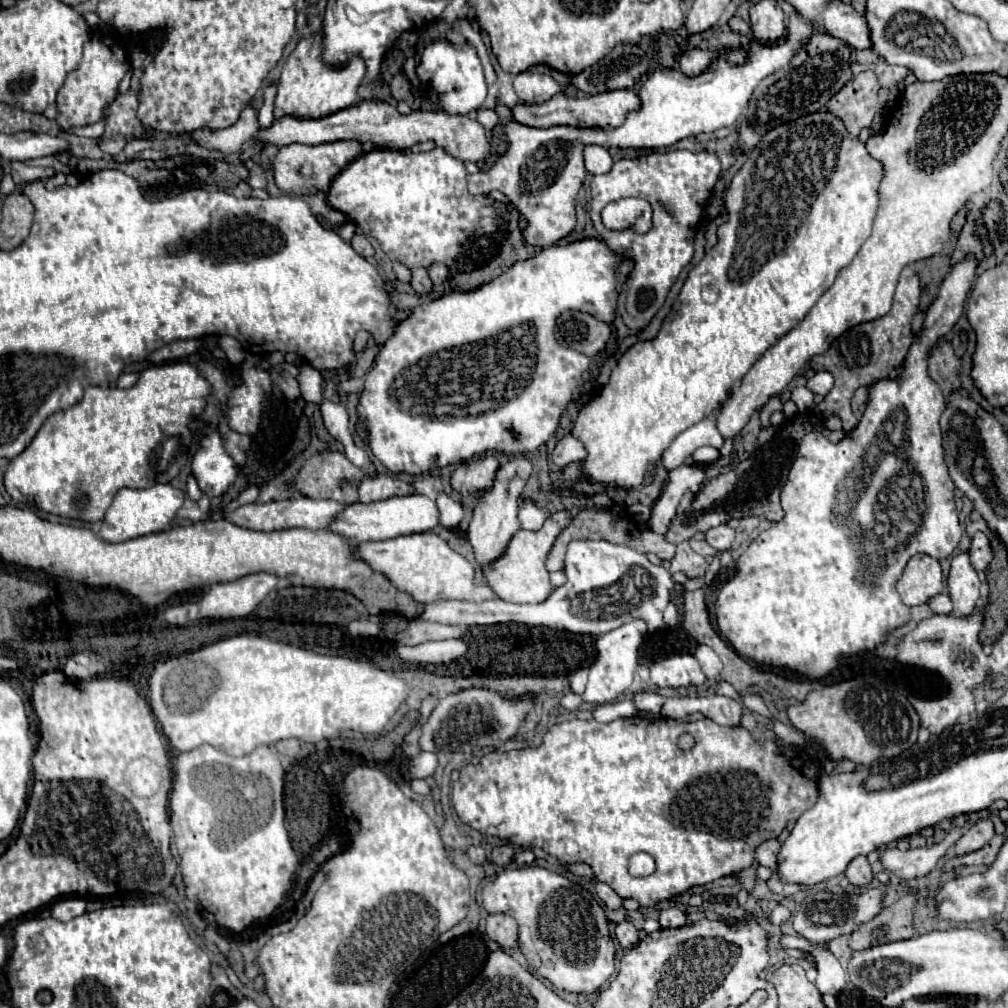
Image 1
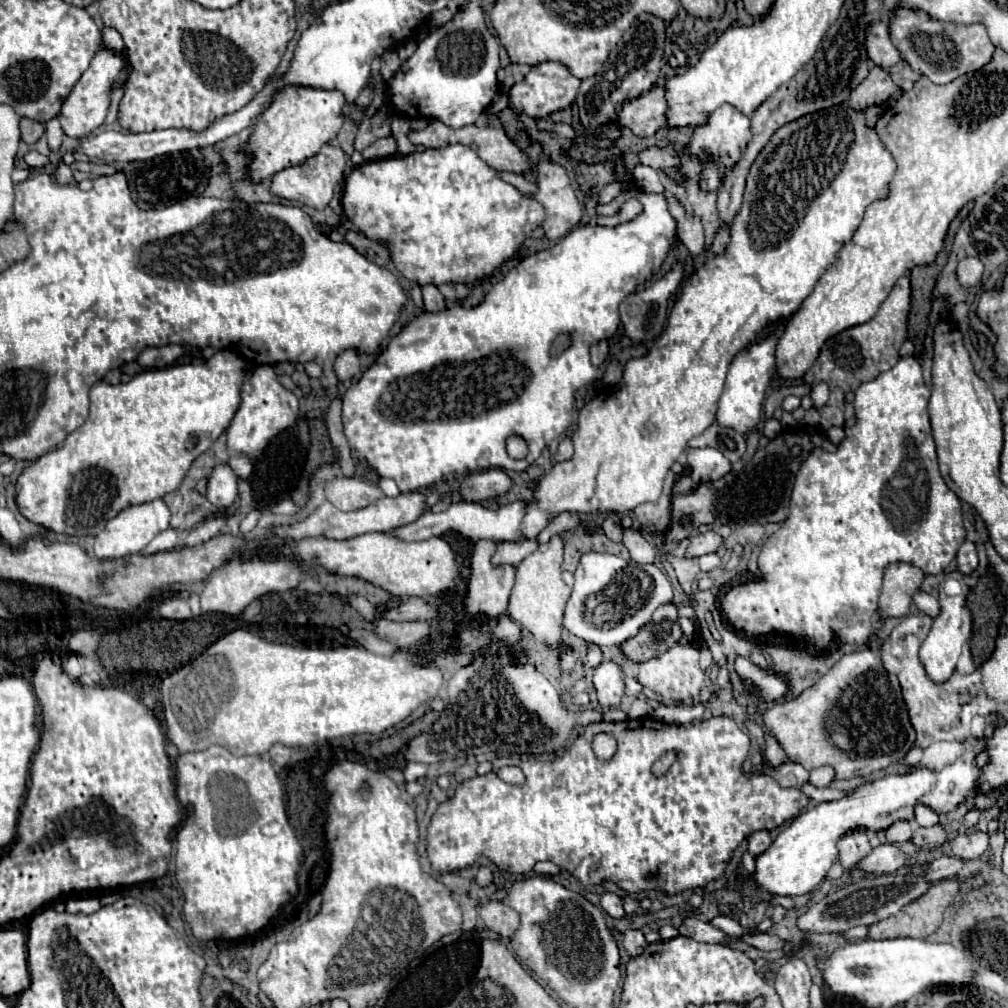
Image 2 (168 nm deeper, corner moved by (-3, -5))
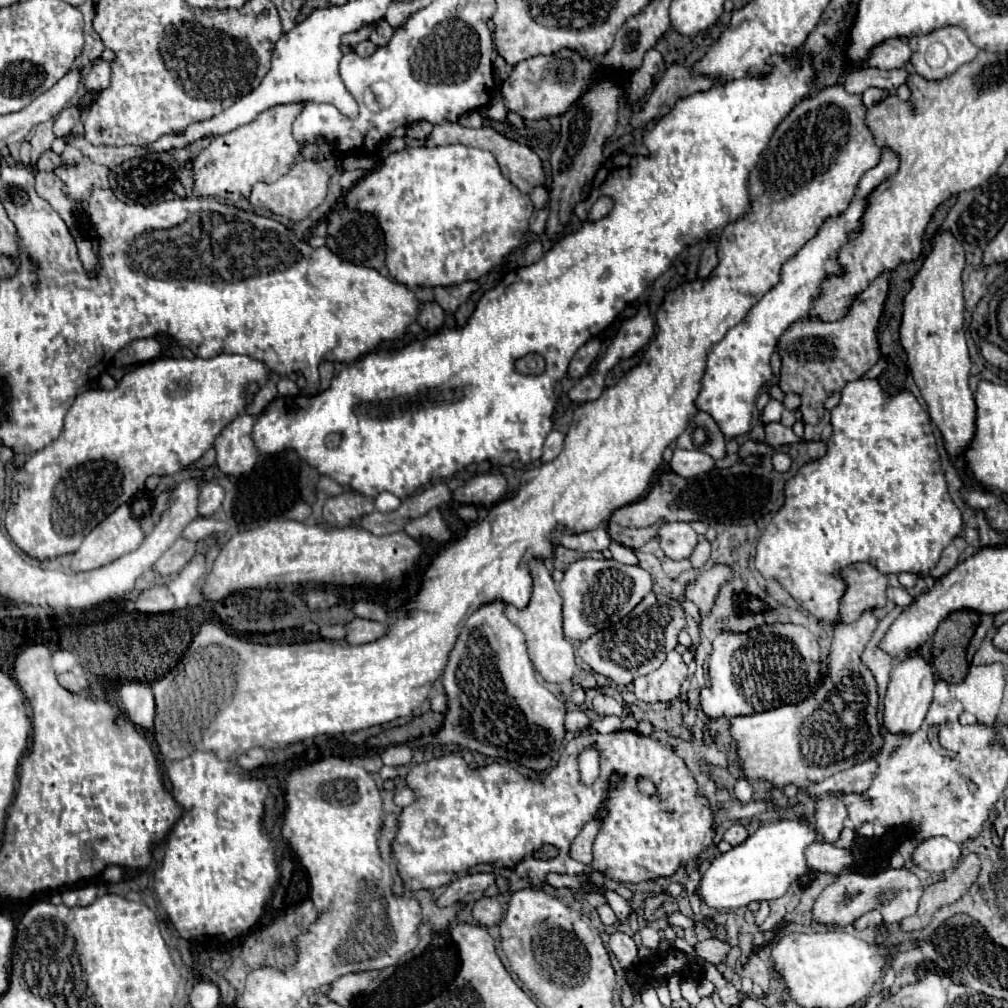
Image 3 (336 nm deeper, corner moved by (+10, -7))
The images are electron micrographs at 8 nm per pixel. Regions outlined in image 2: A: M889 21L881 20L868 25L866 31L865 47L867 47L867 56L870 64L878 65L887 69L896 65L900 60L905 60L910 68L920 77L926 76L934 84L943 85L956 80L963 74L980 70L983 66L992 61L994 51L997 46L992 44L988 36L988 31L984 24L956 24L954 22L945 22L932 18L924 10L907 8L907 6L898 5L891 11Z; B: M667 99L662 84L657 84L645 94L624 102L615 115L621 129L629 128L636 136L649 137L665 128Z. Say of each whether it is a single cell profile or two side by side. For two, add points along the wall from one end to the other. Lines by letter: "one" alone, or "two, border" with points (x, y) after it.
A: two, border (888, 22), (890, 40), (898, 49), (902, 58)
B: one

